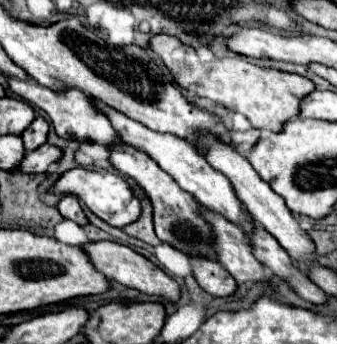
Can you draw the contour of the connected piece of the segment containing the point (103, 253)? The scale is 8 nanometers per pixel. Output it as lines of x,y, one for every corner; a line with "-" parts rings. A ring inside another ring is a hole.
92,241
92,243
86,243
82,245
84,253
88,255
90,263
100,271
104,273
108,279
114,279
126,287
132,287
132,289
138,289
142,293
148,293
148,295
156,295
156,297
164,297
172,303
178,301
180,297
180,287
174,279
170,279
160,267
156,267
150,259
146,259
144,255
132,251
130,247
126,245
120,245
120,243
114,243
114,241

